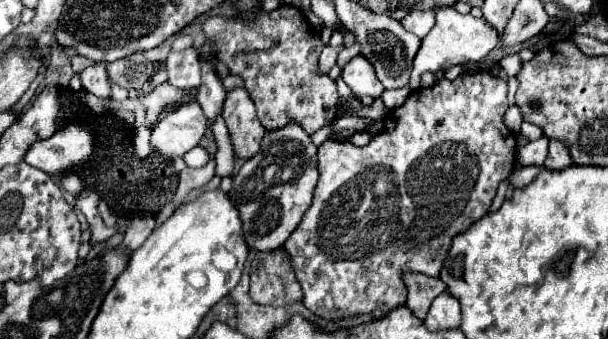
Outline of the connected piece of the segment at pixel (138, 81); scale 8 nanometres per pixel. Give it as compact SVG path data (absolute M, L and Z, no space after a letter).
M132 54L128 58L120 58L116 62L106 64L108 76L112 82L120 84L126 90L140 88L154 74L154 62L150 62L142 54Z

